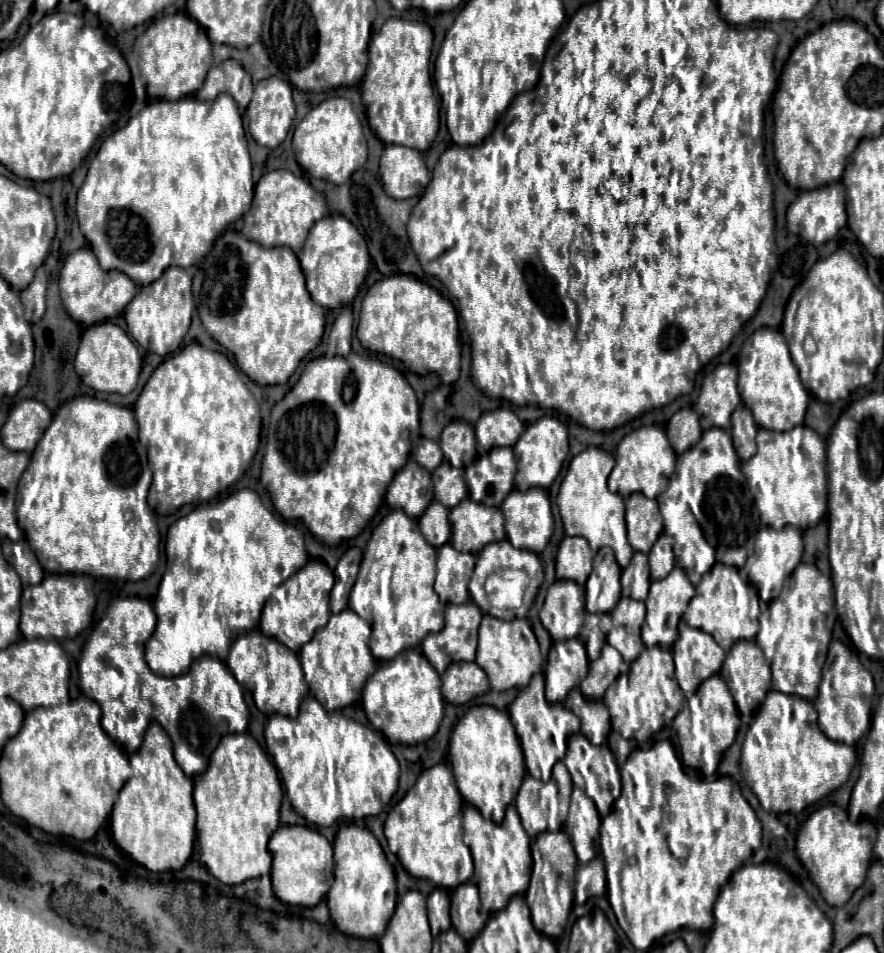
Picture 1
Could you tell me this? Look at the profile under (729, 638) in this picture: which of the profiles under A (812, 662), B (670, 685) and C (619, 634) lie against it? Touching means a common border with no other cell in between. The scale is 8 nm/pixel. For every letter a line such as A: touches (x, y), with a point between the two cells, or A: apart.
A: touches (748, 606)
B: apart
C: apart

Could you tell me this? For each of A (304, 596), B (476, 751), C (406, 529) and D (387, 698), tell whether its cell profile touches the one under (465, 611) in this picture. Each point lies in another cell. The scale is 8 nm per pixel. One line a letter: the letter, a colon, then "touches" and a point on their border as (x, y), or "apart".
A: apart
B: apart
C: touches (434, 631)
D: touches (429, 662)

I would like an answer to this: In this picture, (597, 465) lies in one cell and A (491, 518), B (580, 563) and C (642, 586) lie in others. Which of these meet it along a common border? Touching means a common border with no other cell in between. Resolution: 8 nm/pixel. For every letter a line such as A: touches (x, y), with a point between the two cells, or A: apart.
A: apart
B: touches (584, 538)
C: touches (629, 562)

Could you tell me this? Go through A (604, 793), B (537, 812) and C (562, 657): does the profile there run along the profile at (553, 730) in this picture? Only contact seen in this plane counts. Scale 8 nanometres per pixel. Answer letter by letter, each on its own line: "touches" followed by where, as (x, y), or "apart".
A: touches (567, 742)
B: touches (533, 777)
C: touches (544, 691)

